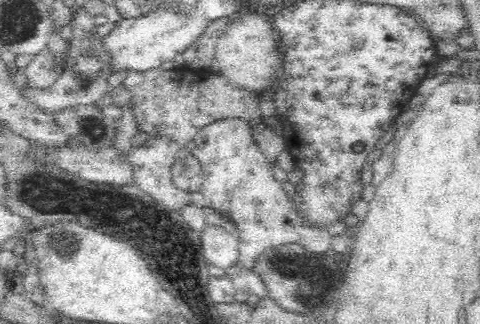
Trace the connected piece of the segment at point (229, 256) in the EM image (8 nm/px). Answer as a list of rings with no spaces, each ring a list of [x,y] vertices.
[[[206,228],[201,234],[202,251],[206,261],[217,268],[231,268],[238,264],[238,238],[223,228]]]

